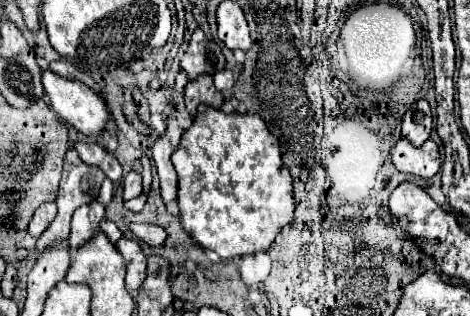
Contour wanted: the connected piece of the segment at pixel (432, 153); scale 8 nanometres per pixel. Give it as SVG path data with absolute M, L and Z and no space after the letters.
M399 139L391 149L391 161L401 173L411 173L423 179L433 177L439 167L439 147L431 139L425 141L421 147L411 147L407 139Z

